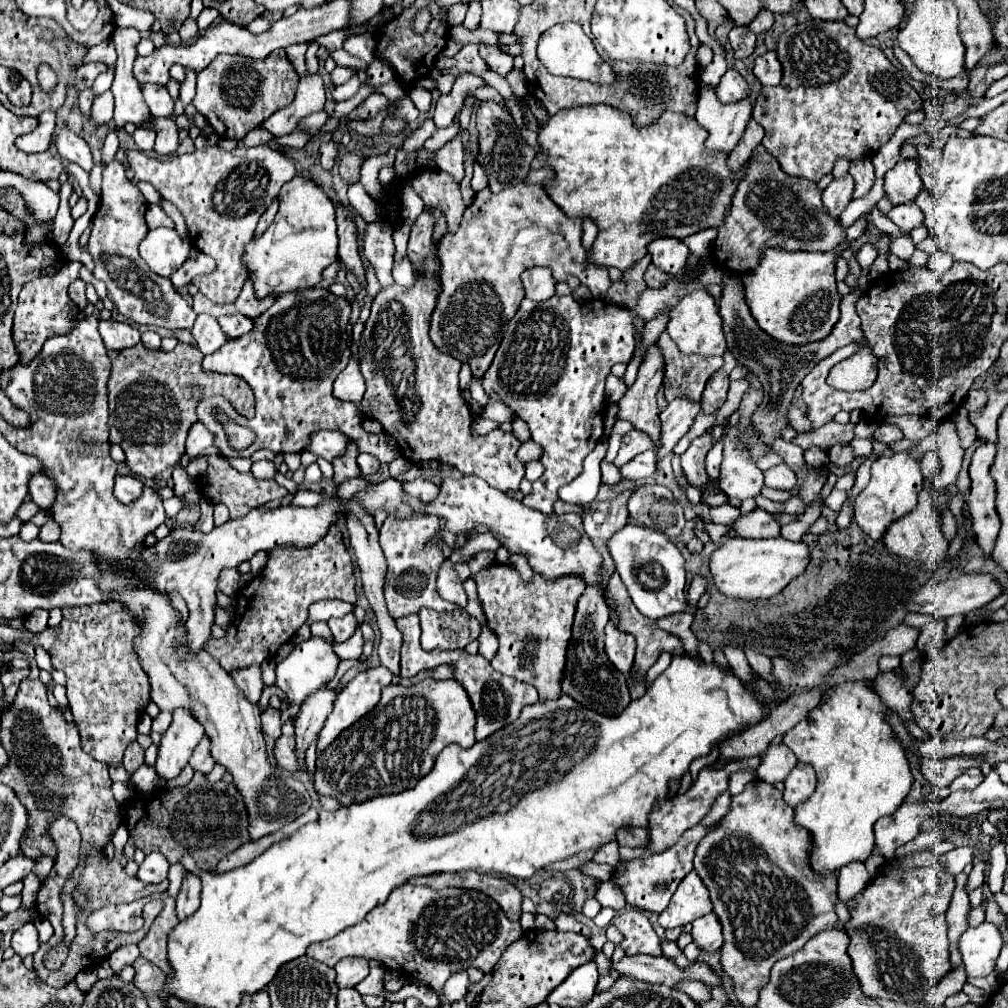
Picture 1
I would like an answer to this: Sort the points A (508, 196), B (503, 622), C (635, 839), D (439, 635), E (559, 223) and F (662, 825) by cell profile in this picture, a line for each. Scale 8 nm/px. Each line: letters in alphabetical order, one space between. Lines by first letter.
A E
B
C
D
F

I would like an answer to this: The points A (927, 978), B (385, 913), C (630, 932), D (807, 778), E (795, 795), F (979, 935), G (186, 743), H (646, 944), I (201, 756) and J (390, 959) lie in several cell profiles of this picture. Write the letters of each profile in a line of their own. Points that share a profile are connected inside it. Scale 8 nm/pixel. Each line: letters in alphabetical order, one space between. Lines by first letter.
A
B J
C H
D E
F
G
I

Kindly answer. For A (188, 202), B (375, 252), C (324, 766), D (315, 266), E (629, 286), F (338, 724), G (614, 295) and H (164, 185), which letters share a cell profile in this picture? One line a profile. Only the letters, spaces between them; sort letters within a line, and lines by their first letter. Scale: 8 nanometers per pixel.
A H
B
C
D
E G
F

